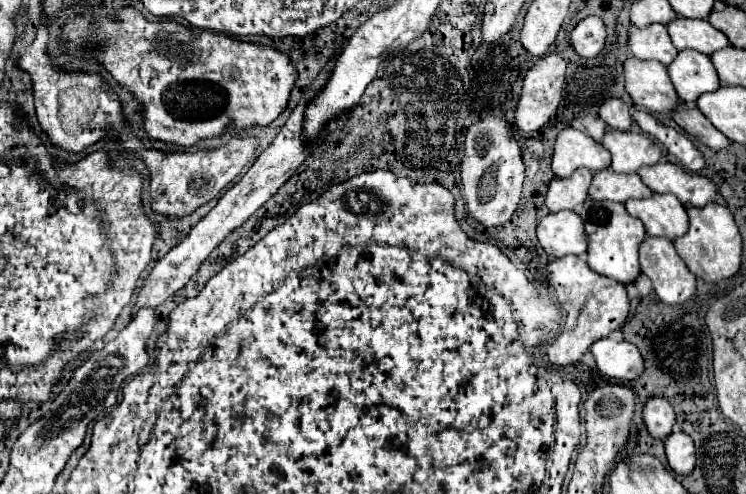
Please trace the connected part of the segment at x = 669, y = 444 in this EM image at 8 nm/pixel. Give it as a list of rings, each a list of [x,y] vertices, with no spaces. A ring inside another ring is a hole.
[[[673,431],[665,439],[665,453],[667,453],[669,467],[677,475],[689,475],[693,471],[693,467],[695,467],[695,447],[693,447],[693,439],[687,433]]]

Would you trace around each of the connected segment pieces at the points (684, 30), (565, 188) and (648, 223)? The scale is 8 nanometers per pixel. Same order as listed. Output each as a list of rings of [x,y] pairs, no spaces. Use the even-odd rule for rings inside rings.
[[[677,17],[673,23],[667,23],[667,31],[675,49],[679,51],[697,49],[705,55],[711,55],[713,51],[729,45],[729,39],[721,35],[721,31],[711,27],[709,21],[703,21],[703,19]]]
[[[581,167],[577,169],[569,179],[553,179],[547,189],[547,199],[545,205],[549,211],[557,213],[563,209],[575,209],[579,203],[587,199],[587,189],[591,185],[591,171]]]
[[[653,193],[649,199],[631,199],[625,207],[633,217],[643,221],[647,235],[673,241],[677,235],[685,235],[689,227],[687,211],[675,195]]]

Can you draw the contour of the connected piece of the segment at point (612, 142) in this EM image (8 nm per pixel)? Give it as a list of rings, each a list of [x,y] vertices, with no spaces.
[[[607,131],[601,145],[611,153],[615,173],[637,173],[643,165],[655,165],[661,159],[661,147],[647,133]]]

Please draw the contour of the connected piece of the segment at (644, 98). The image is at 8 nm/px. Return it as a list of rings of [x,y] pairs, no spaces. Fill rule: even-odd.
[[[627,57],[623,61],[625,73],[625,91],[639,105],[655,113],[669,113],[679,97],[673,89],[673,83],[667,75],[665,65],[637,57]]]

